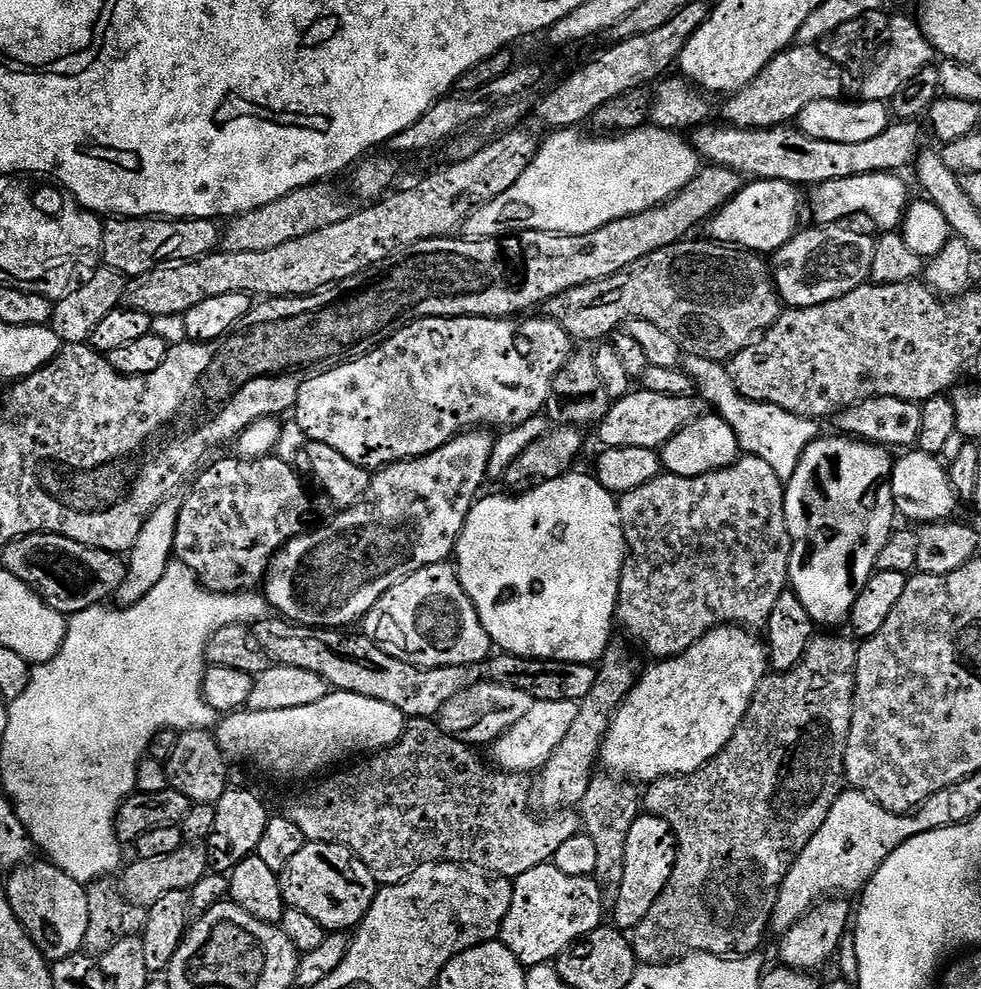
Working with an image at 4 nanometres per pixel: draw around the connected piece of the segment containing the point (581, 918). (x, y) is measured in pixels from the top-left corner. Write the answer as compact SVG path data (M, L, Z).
M551 862L539 864L534 870L526 870L526 874L515 877L510 910L506 910L498 940L529 969L555 961L577 940L601 927L603 916L605 919L606 907L595 878L562 874Z

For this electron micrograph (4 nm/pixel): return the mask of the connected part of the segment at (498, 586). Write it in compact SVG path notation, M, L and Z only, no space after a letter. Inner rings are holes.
M572 470L567 475L556 477L553 480L545 479L536 485L538 485L537 488L532 488L529 492L522 493L521 496L486 497L487 495L485 495L483 498L477 499L468 511L468 517L464 523L464 529L460 532L460 537L456 539L454 567L456 573L460 575L460 581L470 602L474 602L474 606L478 610L478 618L482 622L486 634L501 653L510 656L530 656L534 660L561 660L571 664L595 665L603 657L613 639L612 628L614 632L616 603L626 559L624 527L620 521L620 505L617 497L606 491L595 475L583 476L577 470Z

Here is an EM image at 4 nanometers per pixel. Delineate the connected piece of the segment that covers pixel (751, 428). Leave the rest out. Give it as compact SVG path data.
M691 357L692 367L687 367L687 373L693 383L698 385L701 397L713 408L717 415L731 426L738 438L741 451L747 455L762 458L773 467L780 480L787 482L797 469L801 454L808 444L815 441L820 434L819 421L813 417L796 415L793 412L782 410L781 407L770 403L758 403L741 395L730 382L712 385L712 374L723 373L723 365L716 360Z

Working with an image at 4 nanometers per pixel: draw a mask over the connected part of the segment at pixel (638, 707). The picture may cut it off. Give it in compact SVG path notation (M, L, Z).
M725 626L710 630L702 639L694 646L682 653L680 656L661 659L648 673L641 675L637 679L636 687L632 689L625 700L620 704L620 709L616 711L616 717L612 719L612 725L608 728L604 740L601 743L598 753L599 763L604 763L603 766L609 773L619 774L621 777L627 778L632 782L651 782L659 780L662 776L689 776L694 770L698 770L702 766L706 766L706 762L713 760L720 751L725 748L730 742L730 738L734 738L734 734L738 730L738 726L744 721L744 716L748 713L750 702L754 698L754 694L758 690L758 686L764 680L765 676L769 675L769 650L766 647L765 641L756 637L755 631L749 630L744 626Z

